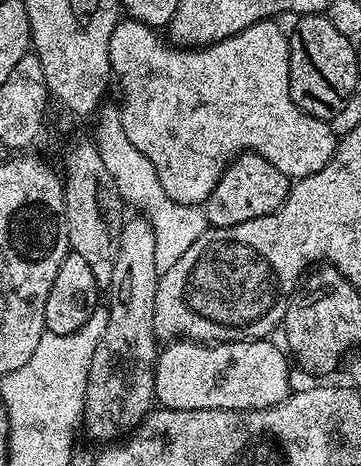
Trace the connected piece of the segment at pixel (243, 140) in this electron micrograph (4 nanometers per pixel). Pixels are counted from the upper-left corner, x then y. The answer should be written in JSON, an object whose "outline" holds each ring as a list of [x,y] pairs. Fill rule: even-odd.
{"outline":[[[124,18],[113,29],[113,37],[109,41],[109,61],[111,62],[112,76],[119,79],[119,87],[123,90],[123,103],[121,102],[121,125],[125,129],[125,137],[133,141],[136,149],[141,149],[149,161],[153,161],[153,169],[157,169],[157,177],[161,181],[161,189],[173,201],[181,205],[193,205],[198,207],[206,204],[208,197],[213,193],[223,170],[231,164],[231,160],[237,155],[244,153],[254,153],[265,157],[269,165],[273,165],[281,174],[287,176],[288,180],[303,179],[307,175],[317,173],[329,165],[329,161],[335,152],[337,136],[335,130],[331,128],[330,122],[325,119],[315,119],[307,115],[294,103],[290,96],[290,41],[286,30],[284,32],[278,27],[278,22],[264,21],[249,25],[244,31],[238,31],[235,35],[230,35],[228,39],[218,39],[215,43],[208,43],[206,47],[196,47],[194,49],[184,49],[172,45],[166,38],[163,39],[158,30],[146,27],[143,23],[138,23],[135,19]]]}

